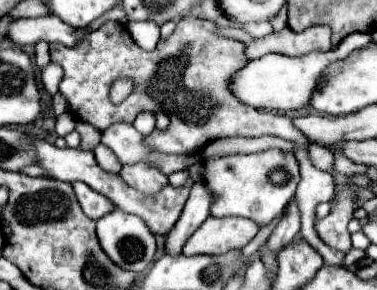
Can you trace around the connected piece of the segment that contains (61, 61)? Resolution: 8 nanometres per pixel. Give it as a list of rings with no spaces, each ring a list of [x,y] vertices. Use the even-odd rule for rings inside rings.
[[[185,16],[179,20],[175,32],[169,38],[161,38],[155,50],[143,50],[141,46],[135,44],[135,40],[131,38],[131,34],[127,32],[127,28],[123,24],[117,22],[105,22],[99,30],[89,32],[89,36],[85,36],[85,40],[81,40],[81,44],[75,44],[73,48],[63,46],[63,44],[51,44],[49,52],[51,52],[51,62],[59,64],[63,68],[63,80],[59,84],[59,92],[65,96],[67,104],[69,104],[69,112],[73,114],[75,120],[87,122],[91,126],[95,126],[97,130],[105,130],[109,128],[109,124],[115,124],[120,121],[125,123],[133,123],[135,116],[139,112],[165,112],[169,114],[169,118],[175,124],[175,148],[165,148],[165,152],[169,154],[185,154],[185,152],[195,152],[199,148],[203,148],[205,144],[209,144],[215,138],[223,138],[223,136],[263,136],[263,134],[271,134],[271,136],[279,136],[285,138],[289,142],[293,142],[295,148],[295,160],[299,162],[299,170],[301,170],[301,182],[297,186],[297,194],[295,200],[299,204],[301,210],[301,236],[323,256],[325,264],[331,266],[339,266],[343,260],[343,252],[337,252],[335,248],[329,248],[315,232],[315,206],[321,202],[329,202],[333,196],[333,178],[327,172],[321,172],[313,166],[313,162],[309,160],[309,140],[305,140],[305,136],[301,136],[301,132],[297,132],[297,128],[293,128],[293,120],[289,116],[279,116],[279,114],[271,114],[271,112],[259,112],[251,106],[241,104],[231,92],[229,92],[229,82],[233,72],[237,72],[241,66],[247,64],[247,58],[243,56],[243,44],[237,40],[229,40],[229,38],[221,38],[215,34],[217,26],[213,22],[201,20],[197,16]],[[119,78],[127,78],[133,80],[135,88],[133,92],[121,102],[121,104],[113,104],[109,100],[109,88],[113,86],[115,80]]]

